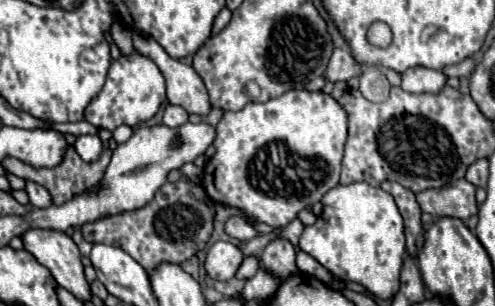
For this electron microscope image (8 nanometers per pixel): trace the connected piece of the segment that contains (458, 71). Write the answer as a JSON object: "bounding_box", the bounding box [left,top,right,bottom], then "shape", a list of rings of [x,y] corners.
{"bounding_box":[444,59,476,77],"shape":[[[464,59],[462,63],[458,63],[458,65],[452,65],[452,67],[446,67],[444,69],[444,73],[448,75],[448,77],[470,77],[470,73],[474,71],[474,67],[476,67],[476,61],[474,59]]]}

